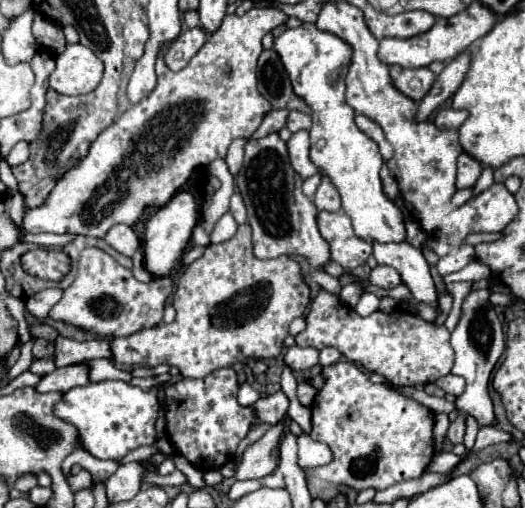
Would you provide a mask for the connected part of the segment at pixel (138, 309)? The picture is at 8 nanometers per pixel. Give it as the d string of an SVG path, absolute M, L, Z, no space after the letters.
M91 247L81 253L77 279L63 291L61 301L49 311L49 317L105 337L125 337L161 323L163 305L171 289L173 281L169 277L155 277L149 283L141 283L111 255Z

